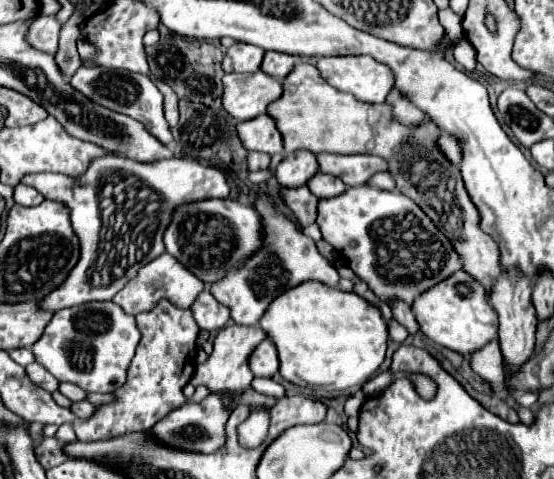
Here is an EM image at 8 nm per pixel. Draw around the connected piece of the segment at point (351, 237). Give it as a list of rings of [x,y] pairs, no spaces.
[[[370,186],[348,188],[336,198],[320,200],[316,222],[322,230],[322,238],[332,244],[334,250],[340,250],[348,268],[360,280],[364,280],[368,288],[388,306],[392,306],[392,300],[402,300],[412,308],[416,296],[424,294],[428,288],[436,286],[440,280],[446,280],[448,276],[452,276],[452,272],[458,272],[462,268],[460,256],[456,256],[452,242],[432,224],[432,220],[420,206],[416,206],[408,196],[396,190],[388,192]]]

